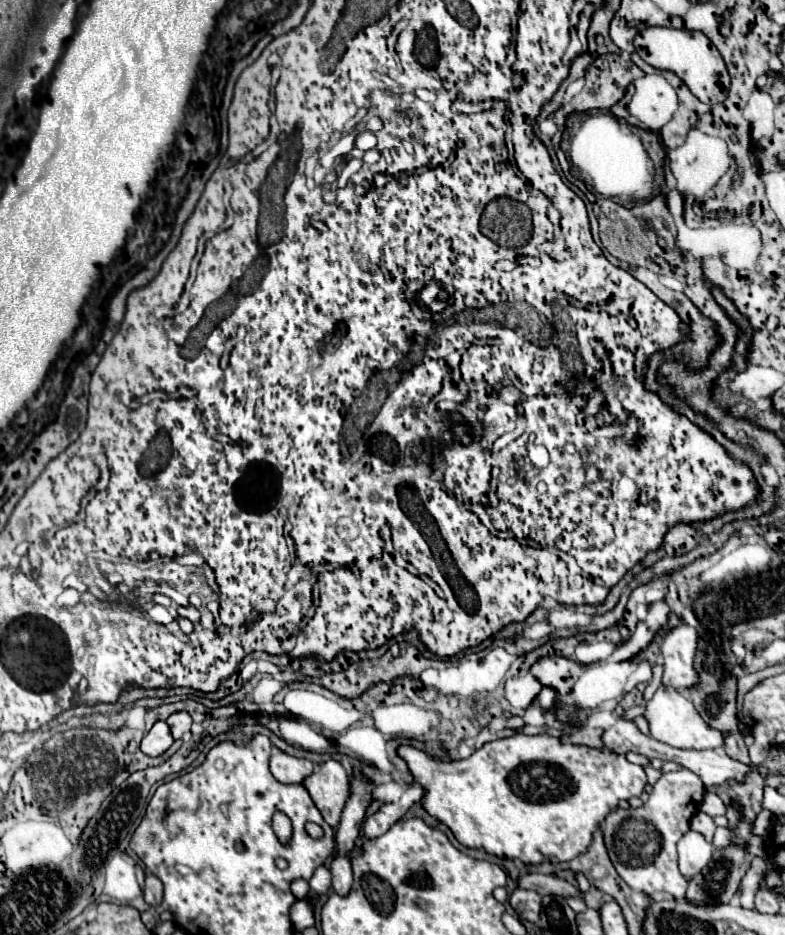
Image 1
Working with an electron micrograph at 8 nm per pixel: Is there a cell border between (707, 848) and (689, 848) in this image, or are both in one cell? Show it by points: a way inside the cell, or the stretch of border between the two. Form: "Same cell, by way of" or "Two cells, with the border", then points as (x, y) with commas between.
Same cell, by way of (698, 848)

